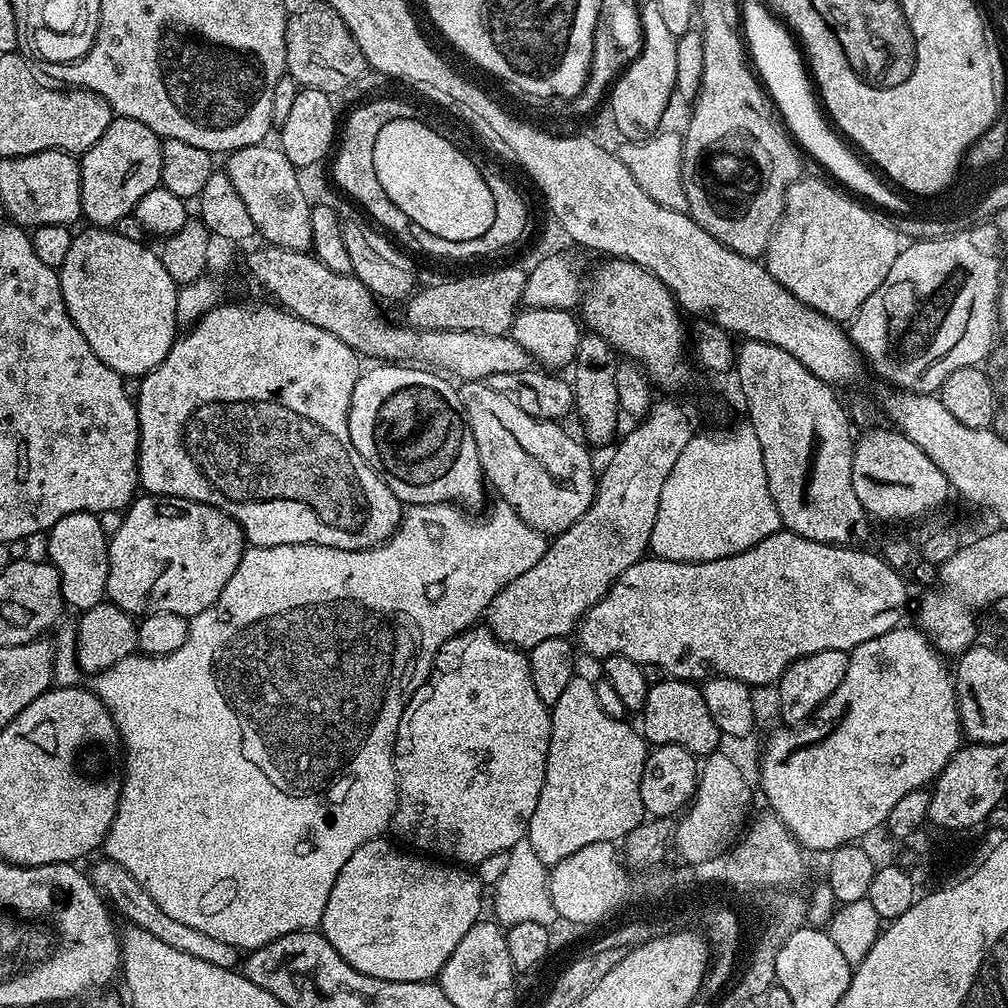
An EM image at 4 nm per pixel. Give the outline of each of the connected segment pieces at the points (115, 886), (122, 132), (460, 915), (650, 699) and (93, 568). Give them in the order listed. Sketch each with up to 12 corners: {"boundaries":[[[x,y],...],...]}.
{"boundaries":[[[118,862],[90,871],[131,925],[202,962],[235,969],[241,949],[170,918]],[[125,116],[82,153],[83,219],[111,229],[161,187],[161,137]],[[358,846],[319,931],[354,970],[428,982],[481,919],[475,871]],[[691,680],[649,687],[642,735],[697,758],[721,747],[718,722]],[[94,512],[46,533],[60,597],[77,613],[105,603],[108,542]]]}

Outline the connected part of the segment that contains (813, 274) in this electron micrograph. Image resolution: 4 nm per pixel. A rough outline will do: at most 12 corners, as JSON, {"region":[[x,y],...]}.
{"region":[[807,176],[768,243],[778,283],[848,322],[902,237],[883,211]]}

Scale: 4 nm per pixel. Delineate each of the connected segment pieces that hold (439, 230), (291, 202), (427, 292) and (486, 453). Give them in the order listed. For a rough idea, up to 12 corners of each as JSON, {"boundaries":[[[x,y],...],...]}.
{"boundaries":[[[431,123],[378,132],[382,190],[421,233],[492,224],[476,168]],[[279,147],[227,153],[226,171],[259,239],[312,247],[295,166]],[[525,269],[460,276],[407,297],[426,332],[502,336],[524,299]],[[486,382],[458,391],[485,481],[559,534],[598,472],[563,423]]]}

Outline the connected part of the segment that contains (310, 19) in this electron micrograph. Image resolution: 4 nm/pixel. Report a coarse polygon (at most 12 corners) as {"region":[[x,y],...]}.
{"region":[[324,2],[288,16],[287,75],[343,93],[366,69]]}

